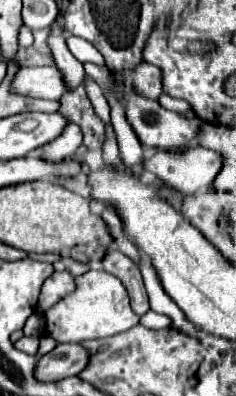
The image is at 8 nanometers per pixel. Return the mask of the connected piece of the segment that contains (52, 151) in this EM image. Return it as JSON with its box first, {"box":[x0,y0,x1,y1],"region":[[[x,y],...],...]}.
{"box":[40,123,82,161],"region":[[[68,123],[68,129],[64,129],[64,133],[60,133],[60,137],[56,137],[56,141],[50,141],[48,145],[44,145],[44,151],[40,153],[40,159],[44,161],[64,161],[70,159],[78,145],[82,145],[82,131],[76,123]]]}

